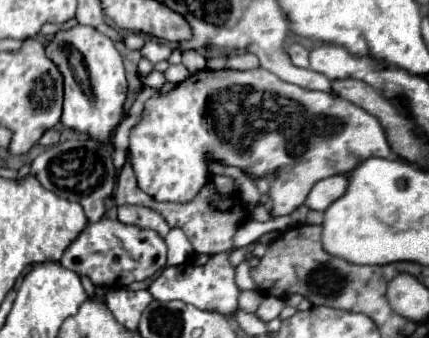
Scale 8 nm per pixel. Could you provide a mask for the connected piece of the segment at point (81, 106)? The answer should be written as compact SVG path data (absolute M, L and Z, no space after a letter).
M77 24L71 30L55 34L47 46L47 56L59 66L65 78L61 122L101 144L113 144L115 128L127 116L123 110L127 100L127 78L115 42L91 26Z

